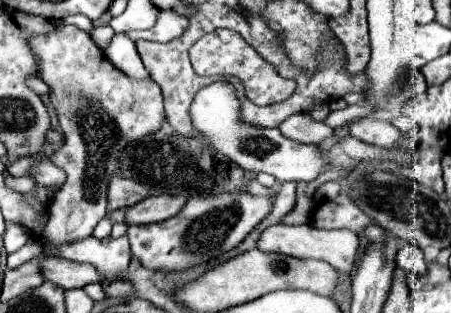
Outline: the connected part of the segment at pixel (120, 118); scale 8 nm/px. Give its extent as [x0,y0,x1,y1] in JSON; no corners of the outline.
[30,26,164,246]

